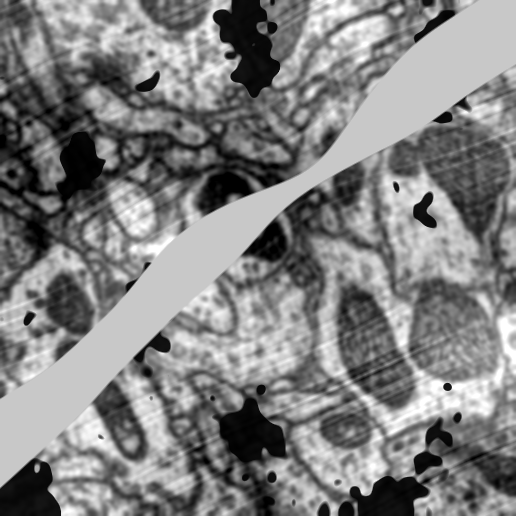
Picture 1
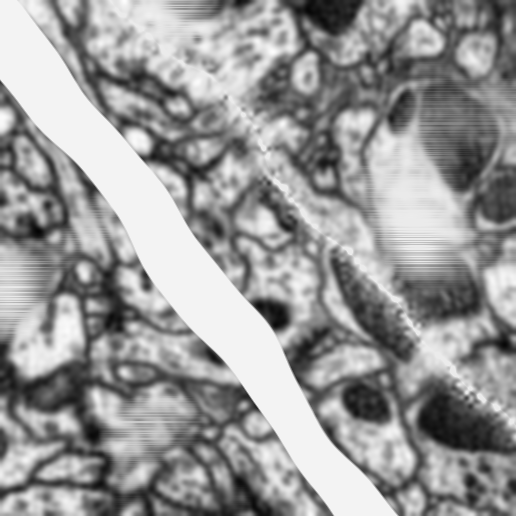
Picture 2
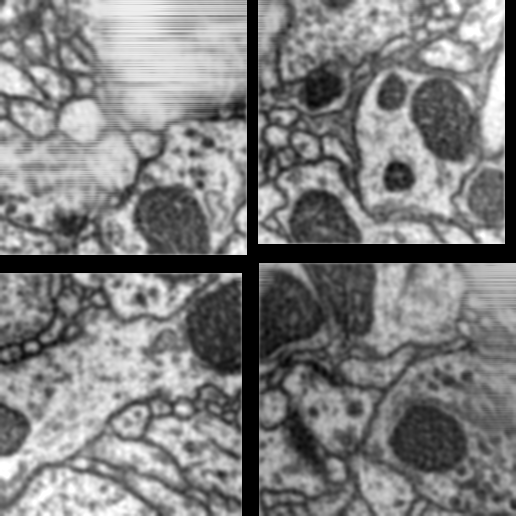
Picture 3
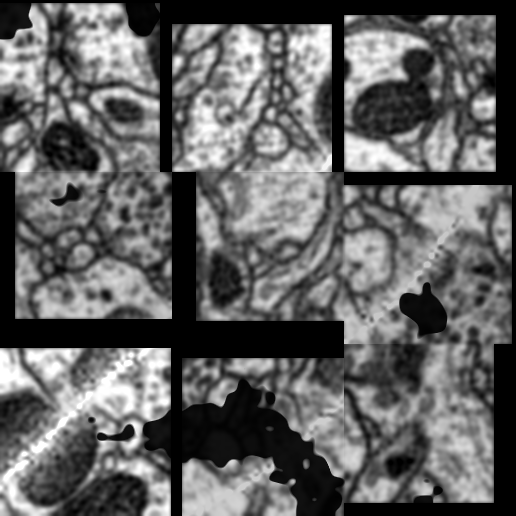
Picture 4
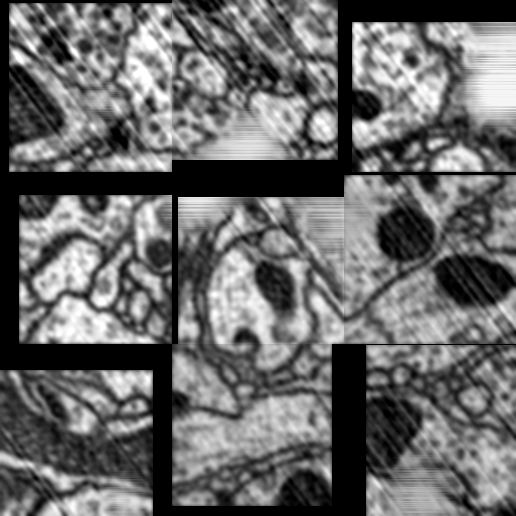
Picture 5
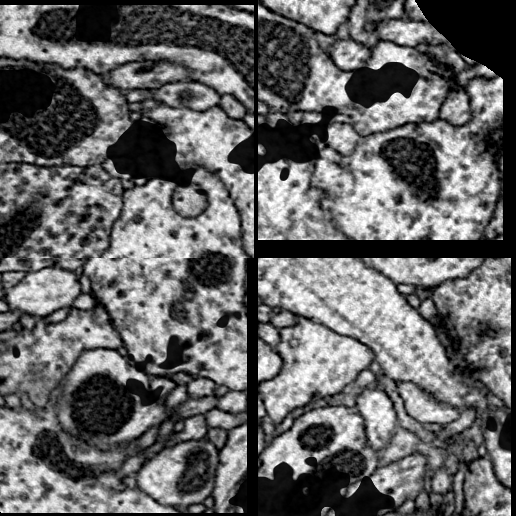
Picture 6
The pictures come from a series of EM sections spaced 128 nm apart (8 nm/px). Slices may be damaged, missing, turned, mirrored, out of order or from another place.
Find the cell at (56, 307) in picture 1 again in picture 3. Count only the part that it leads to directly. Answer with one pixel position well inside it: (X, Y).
(67, 302)

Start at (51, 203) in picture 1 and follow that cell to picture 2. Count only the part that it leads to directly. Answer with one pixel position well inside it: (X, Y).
(54, 238)

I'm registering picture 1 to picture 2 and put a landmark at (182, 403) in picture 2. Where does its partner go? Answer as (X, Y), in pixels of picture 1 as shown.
(206, 409)

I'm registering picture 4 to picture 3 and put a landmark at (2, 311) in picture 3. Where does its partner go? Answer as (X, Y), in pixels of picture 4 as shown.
(43, 174)

